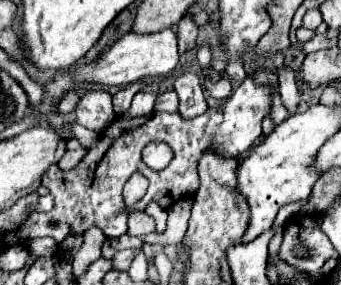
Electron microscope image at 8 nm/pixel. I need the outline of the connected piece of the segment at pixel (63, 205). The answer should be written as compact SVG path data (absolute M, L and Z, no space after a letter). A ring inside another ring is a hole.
M246 77L232 97L228 97L226 105L210 107L206 113L194 117L194 119L182 119L180 113L152 113L124 119L114 119L102 133L100 141L92 151L70 171L60 171L56 165L52 165L42 175L42 185L54 195L54 209L50 213L34 213L20 225L20 239L26 243L32 237L44 237L50 235L56 239L56 243L62 243L68 231L84 233L88 227L96 225L104 231L106 237L120 237L128 231L126 221L130 211L144 211L144 207L150 201L156 201L162 209L168 209L174 201L182 199L184 195L194 195L198 189L198 159L200 153L212 143L220 155L226 157L238 157L246 151L250 151L256 141L260 139L260 127L262 121L270 115L272 109L272 85L264 83L258 85L254 77ZM150 141L164 141L174 151L174 159L168 167L162 171L150 169L142 161L142 149ZM132 173L142 173L148 181L148 193L140 203L134 203L126 211L126 203L122 199L122 187L130 179Z

